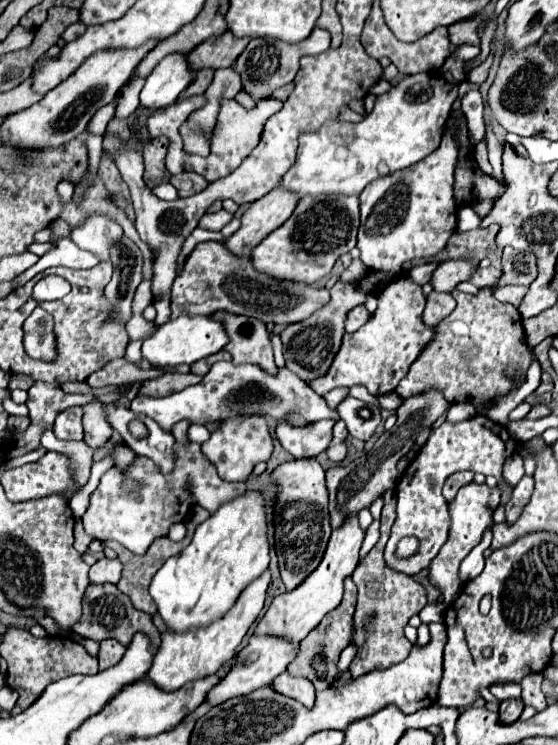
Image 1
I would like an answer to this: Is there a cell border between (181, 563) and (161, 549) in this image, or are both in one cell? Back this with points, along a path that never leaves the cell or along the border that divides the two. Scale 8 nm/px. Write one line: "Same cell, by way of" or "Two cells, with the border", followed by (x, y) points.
Two cells, with the border (158, 614), (158, 607), (149, 593), (151, 581), (168, 558), (179, 554), (188, 546), (194, 532)

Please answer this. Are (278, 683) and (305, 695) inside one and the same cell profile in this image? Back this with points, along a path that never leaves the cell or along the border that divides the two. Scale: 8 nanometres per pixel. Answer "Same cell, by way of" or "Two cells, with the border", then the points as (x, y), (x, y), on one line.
Same cell, by way of (291, 693)

